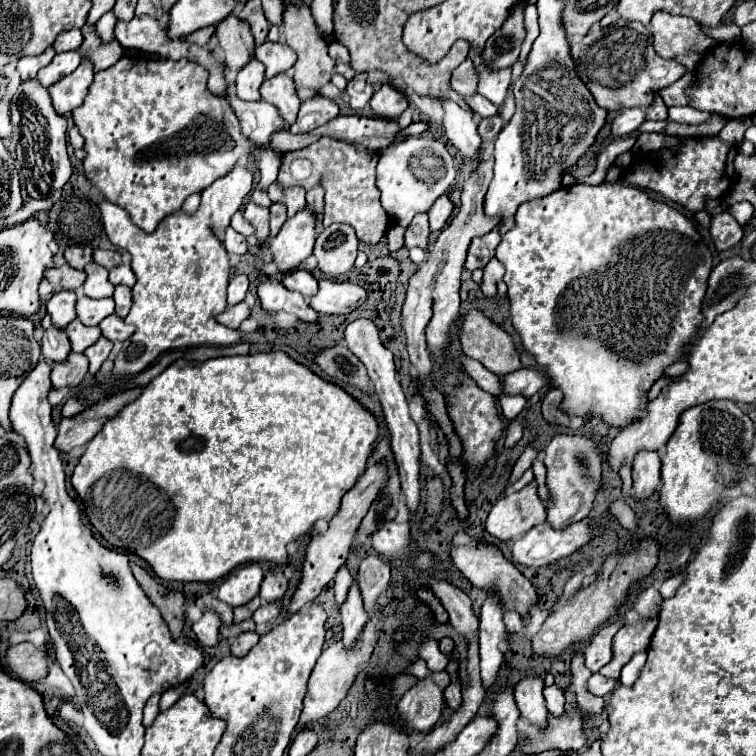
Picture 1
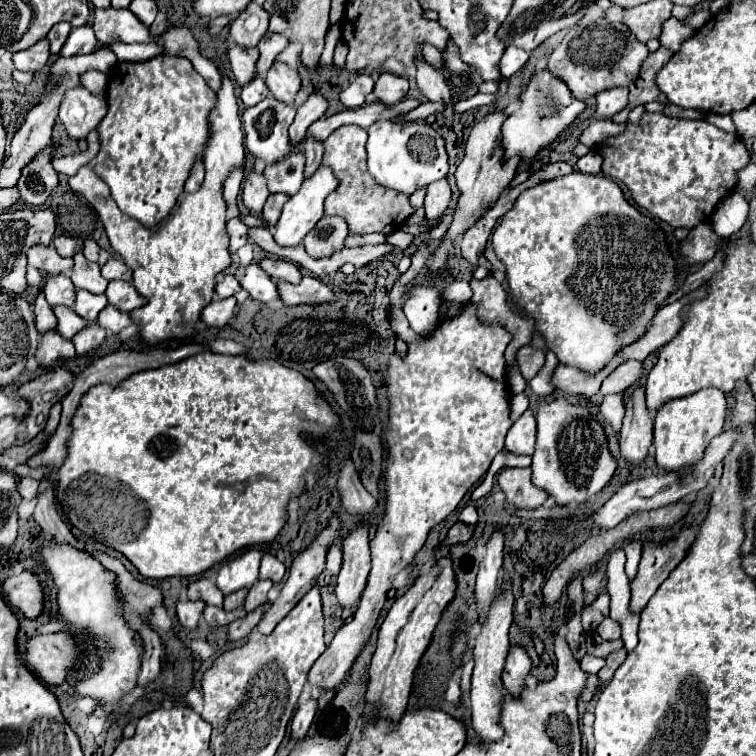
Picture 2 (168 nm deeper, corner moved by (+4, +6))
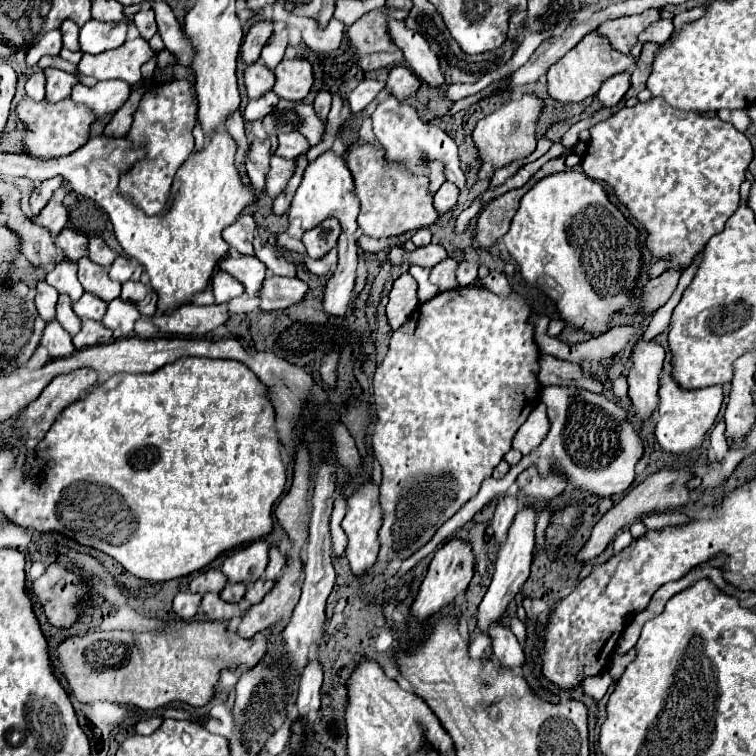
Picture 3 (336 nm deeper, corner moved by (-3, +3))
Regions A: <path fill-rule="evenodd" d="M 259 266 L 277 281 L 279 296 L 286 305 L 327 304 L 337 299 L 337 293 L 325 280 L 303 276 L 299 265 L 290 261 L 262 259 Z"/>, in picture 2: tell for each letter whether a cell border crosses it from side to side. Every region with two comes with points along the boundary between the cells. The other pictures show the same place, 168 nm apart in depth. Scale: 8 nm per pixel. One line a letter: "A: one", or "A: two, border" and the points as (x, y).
A: two, border (303, 276), (295, 284), (281, 279), (277, 281)

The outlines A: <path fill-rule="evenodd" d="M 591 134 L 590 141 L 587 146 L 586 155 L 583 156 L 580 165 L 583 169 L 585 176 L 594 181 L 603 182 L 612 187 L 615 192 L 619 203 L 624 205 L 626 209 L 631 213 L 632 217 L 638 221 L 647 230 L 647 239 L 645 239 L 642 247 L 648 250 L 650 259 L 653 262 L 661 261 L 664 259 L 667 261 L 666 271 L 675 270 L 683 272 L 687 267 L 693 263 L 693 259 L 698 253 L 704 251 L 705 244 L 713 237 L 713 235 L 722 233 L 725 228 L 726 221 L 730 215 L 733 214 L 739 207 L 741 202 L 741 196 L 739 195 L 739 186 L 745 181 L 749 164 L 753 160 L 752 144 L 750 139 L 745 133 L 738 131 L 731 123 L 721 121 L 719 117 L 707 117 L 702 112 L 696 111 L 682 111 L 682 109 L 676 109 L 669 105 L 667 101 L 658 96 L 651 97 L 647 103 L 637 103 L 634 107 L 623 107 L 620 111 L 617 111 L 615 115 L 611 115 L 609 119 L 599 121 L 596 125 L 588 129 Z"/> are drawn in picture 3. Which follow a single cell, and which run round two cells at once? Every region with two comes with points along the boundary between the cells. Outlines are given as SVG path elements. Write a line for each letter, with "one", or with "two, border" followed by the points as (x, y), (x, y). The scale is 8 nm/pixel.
A: one

